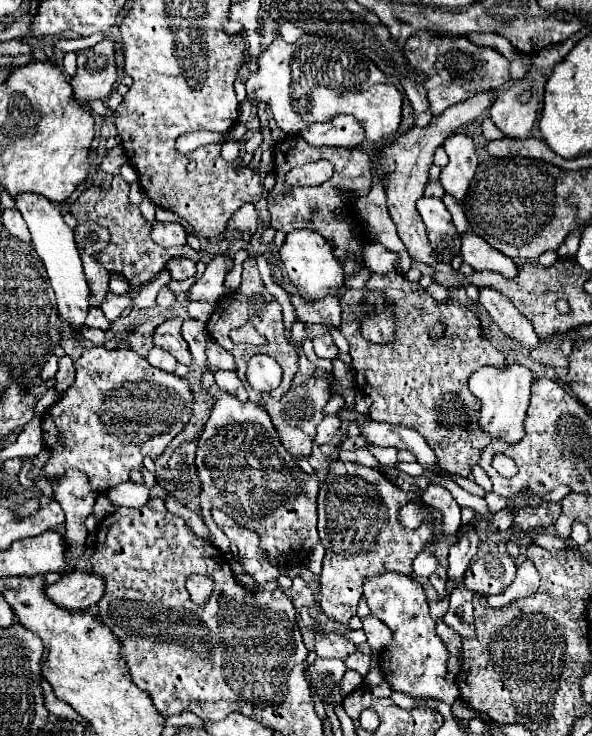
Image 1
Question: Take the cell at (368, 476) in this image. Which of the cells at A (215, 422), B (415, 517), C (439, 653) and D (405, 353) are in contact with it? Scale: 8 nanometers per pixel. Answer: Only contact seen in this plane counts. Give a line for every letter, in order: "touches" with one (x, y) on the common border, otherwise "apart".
A: touches (317, 514)
B: touches (422, 512)
C: touches (379, 573)
D: apart

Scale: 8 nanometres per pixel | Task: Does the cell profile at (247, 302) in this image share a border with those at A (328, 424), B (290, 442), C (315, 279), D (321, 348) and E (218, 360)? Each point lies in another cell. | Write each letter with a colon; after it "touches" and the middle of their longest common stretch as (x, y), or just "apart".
A: apart
B: touches (279, 399)
C: apart
D: apart
E: touches (226, 350)

